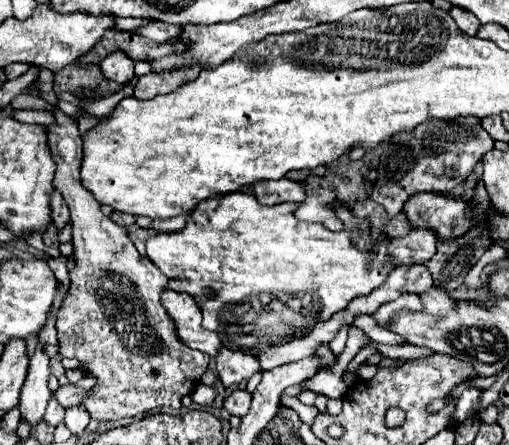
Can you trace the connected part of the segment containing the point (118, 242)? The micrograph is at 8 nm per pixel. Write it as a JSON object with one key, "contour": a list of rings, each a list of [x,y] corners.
{"contour":[[[51,110],[55,116],[55,124],[45,126],[47,146],[51,150],[51,158],[57,164],[53,188],[61,192],[69,210],[71,210],[71,226],[73,226],[73,260],[77,262],[75,270],[69,272],[69,294],[59,306],[57,312],[57,332],[59,332],[59,354],[65,358],[77,358],[83,362],[91,376],[97,380],[91,396],[83,402],[89,410],[91,418],[97,422],[133,418],[139,414],[147,414],[159,408],[181,408],[181,398],[191,394],[199,384],[203,372],[209,366],[209,356],[191,348],[185,348],[177,334],[171,328],[159,330],[159,320],[169,320],[165,312],[161,312],[161,290],[165,290],[165,276],[161,276],[159,268],[141,256],[127,232],[117,226],[111,218],[107,218],[97,200],[85,190],[79,182],[79,164],[81,164],[81,136],[77,130],[77,118],[63,114],[61,110]]]}

